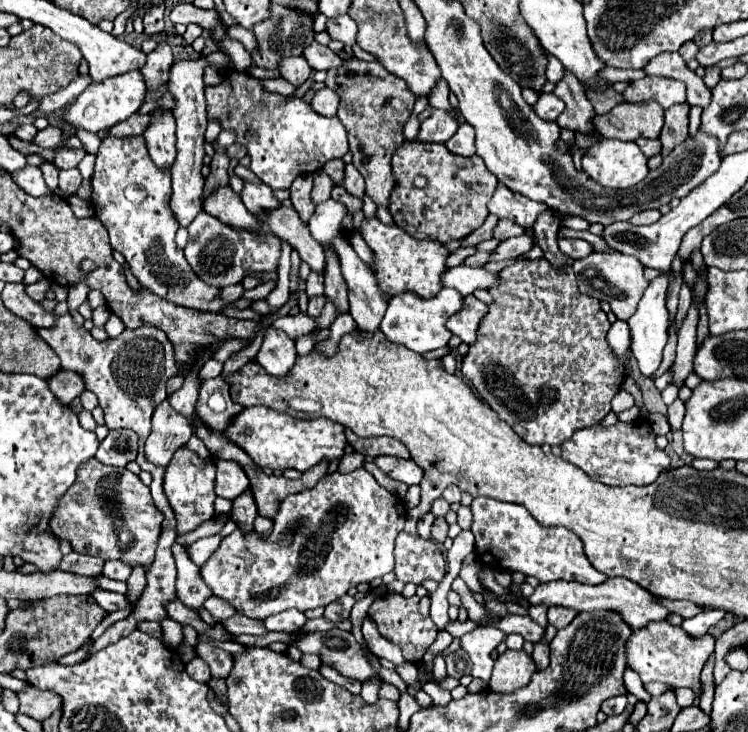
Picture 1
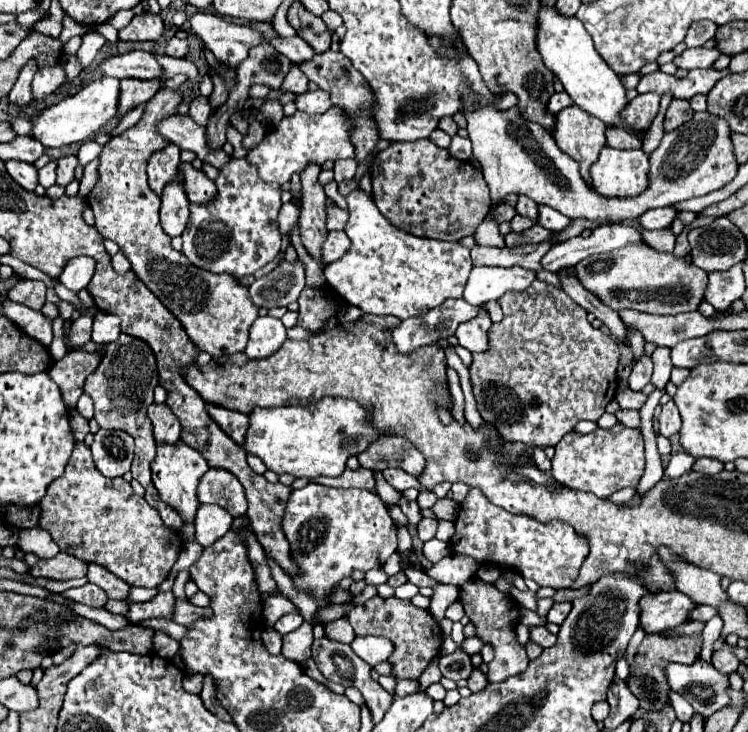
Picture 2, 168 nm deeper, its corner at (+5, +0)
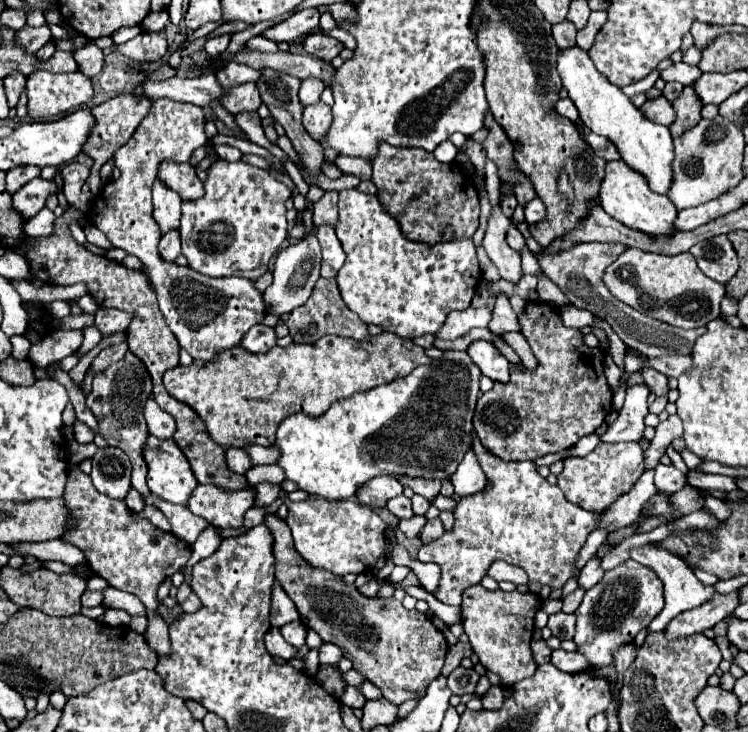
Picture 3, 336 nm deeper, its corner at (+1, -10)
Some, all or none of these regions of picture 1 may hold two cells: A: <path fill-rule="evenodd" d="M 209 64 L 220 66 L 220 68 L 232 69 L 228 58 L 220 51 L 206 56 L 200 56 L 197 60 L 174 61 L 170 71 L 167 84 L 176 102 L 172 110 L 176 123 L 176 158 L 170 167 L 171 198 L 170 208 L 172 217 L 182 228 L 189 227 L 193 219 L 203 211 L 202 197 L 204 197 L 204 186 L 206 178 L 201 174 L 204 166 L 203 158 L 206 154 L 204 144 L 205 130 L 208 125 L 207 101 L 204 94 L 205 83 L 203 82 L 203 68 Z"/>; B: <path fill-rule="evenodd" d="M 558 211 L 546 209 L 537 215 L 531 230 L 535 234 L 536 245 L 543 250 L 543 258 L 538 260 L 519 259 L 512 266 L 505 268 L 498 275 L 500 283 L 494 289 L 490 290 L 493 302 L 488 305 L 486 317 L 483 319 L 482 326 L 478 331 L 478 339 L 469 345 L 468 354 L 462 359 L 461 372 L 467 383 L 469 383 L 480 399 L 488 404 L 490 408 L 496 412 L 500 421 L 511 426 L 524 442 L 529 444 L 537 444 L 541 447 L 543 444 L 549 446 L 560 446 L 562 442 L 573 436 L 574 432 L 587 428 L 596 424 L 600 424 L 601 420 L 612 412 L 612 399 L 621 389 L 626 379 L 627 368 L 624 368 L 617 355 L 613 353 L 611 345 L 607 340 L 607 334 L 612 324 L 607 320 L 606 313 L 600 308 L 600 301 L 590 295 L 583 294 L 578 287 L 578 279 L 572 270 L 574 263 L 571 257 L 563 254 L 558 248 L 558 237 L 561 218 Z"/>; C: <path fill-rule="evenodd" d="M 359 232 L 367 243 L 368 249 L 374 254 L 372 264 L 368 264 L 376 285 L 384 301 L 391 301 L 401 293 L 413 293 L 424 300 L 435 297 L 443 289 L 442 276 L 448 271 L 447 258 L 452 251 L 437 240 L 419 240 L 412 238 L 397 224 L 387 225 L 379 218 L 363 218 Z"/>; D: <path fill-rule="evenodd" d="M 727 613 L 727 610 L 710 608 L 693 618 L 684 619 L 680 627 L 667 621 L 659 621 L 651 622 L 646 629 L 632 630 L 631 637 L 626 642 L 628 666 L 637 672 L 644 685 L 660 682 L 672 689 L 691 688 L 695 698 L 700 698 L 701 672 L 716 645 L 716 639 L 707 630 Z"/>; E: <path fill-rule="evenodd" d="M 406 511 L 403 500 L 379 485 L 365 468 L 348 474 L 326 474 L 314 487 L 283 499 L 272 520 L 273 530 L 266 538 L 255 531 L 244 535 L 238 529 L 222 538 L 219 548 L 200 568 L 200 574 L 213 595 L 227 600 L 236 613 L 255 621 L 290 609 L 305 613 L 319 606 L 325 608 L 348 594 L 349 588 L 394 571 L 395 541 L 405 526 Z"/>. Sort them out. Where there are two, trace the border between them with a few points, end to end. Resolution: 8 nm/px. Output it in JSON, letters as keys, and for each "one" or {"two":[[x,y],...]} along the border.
{"A":"one","B":{"two":[[543,258],[556,269],[566,266],[571,267]]},"C":"one","D":{"two":[[679,627],[682,627],[694,637],[707,633]]},"E":"one"}

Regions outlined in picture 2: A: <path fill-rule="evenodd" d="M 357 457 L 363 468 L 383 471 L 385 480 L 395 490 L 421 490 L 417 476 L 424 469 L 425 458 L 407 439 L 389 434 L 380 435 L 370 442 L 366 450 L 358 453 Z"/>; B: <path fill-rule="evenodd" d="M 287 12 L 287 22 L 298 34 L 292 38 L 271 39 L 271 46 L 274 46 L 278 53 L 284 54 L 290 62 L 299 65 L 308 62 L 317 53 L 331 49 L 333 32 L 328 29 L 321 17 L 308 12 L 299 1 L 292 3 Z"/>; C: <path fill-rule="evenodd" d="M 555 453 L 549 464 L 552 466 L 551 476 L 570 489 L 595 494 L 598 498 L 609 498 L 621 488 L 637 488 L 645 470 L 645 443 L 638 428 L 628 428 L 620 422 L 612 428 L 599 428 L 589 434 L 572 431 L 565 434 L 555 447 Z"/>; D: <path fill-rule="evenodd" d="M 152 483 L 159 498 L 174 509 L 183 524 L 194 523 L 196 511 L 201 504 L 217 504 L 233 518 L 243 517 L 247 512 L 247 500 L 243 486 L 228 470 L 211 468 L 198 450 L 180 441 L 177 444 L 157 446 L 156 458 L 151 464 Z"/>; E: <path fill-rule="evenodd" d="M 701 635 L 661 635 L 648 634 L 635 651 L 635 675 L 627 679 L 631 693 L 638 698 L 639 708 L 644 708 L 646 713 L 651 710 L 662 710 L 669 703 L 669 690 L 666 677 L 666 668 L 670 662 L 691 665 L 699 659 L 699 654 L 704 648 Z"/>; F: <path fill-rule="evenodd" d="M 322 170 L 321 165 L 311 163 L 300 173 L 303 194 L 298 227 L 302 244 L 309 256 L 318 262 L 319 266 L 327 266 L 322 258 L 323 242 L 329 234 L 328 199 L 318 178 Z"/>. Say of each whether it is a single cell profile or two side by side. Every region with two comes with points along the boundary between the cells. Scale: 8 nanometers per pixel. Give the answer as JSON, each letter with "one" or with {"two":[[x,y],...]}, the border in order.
{"A":{"two":[[382,470],[386,467],[398,467],[416,477]]},"B":{"two":[[296,35],[306,43],[316,53]]},"C":"one","D":{"two":[[209,467],[199,479],[197,486],[197,498],[201,502]]},"E":"one","F":"one"}

